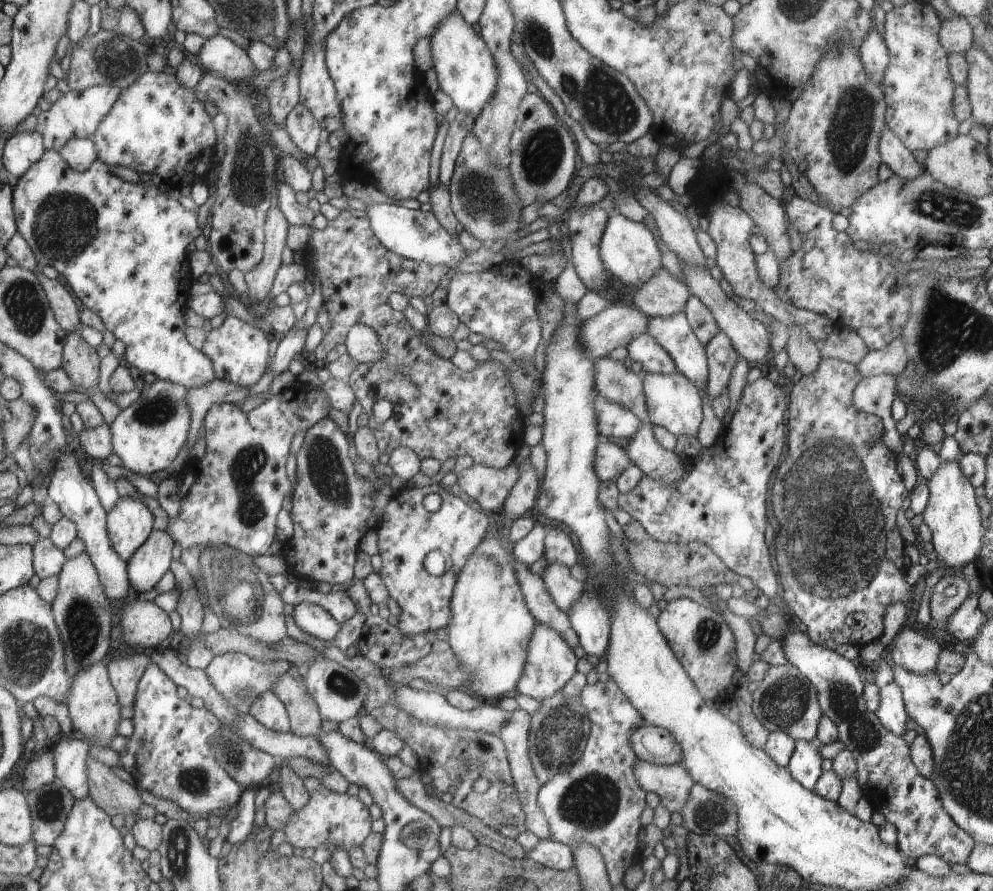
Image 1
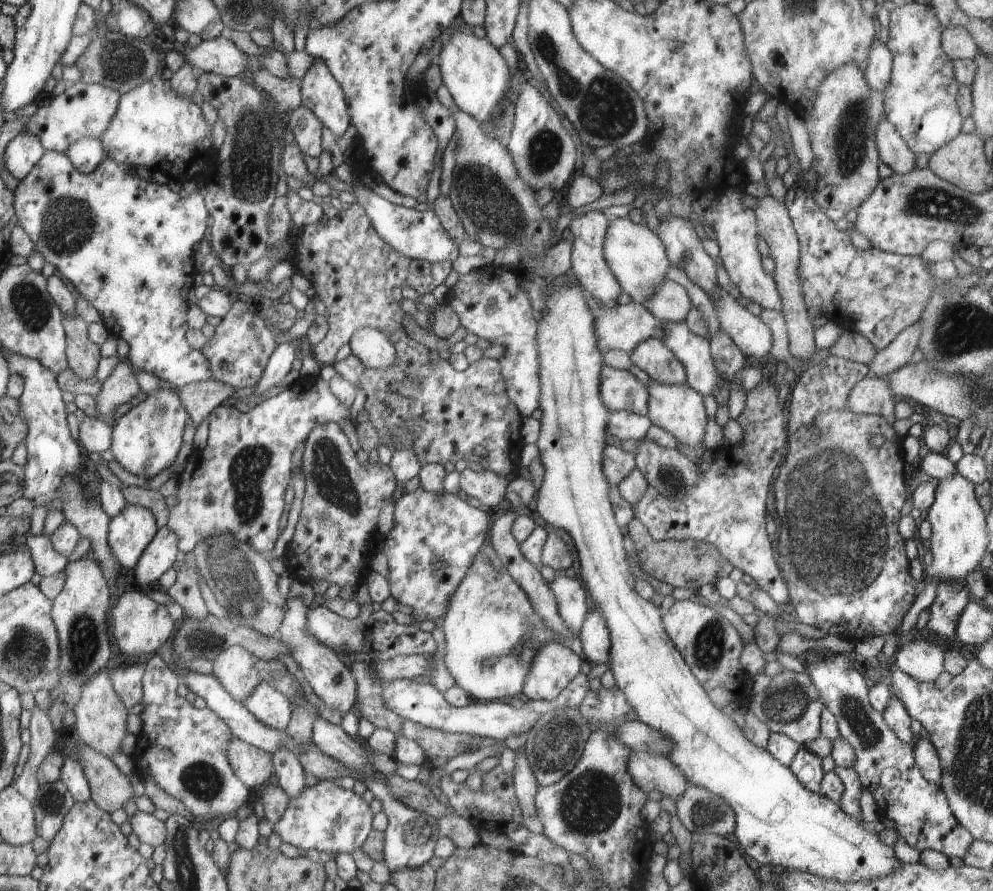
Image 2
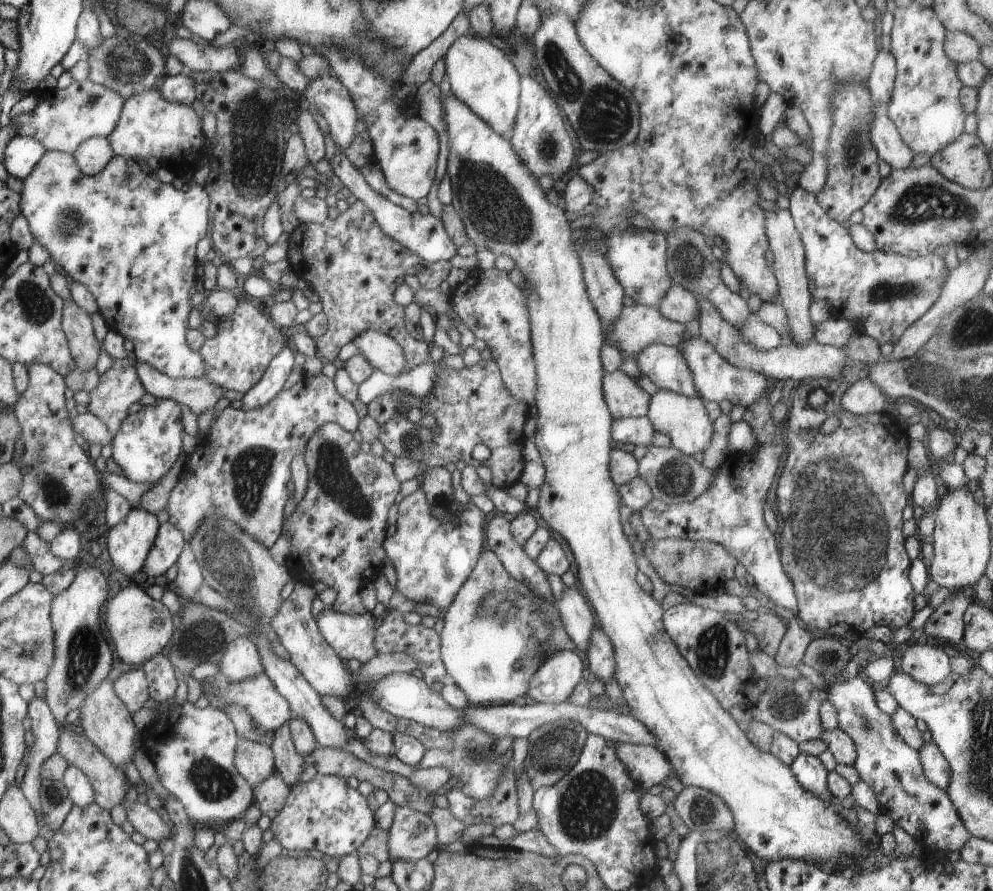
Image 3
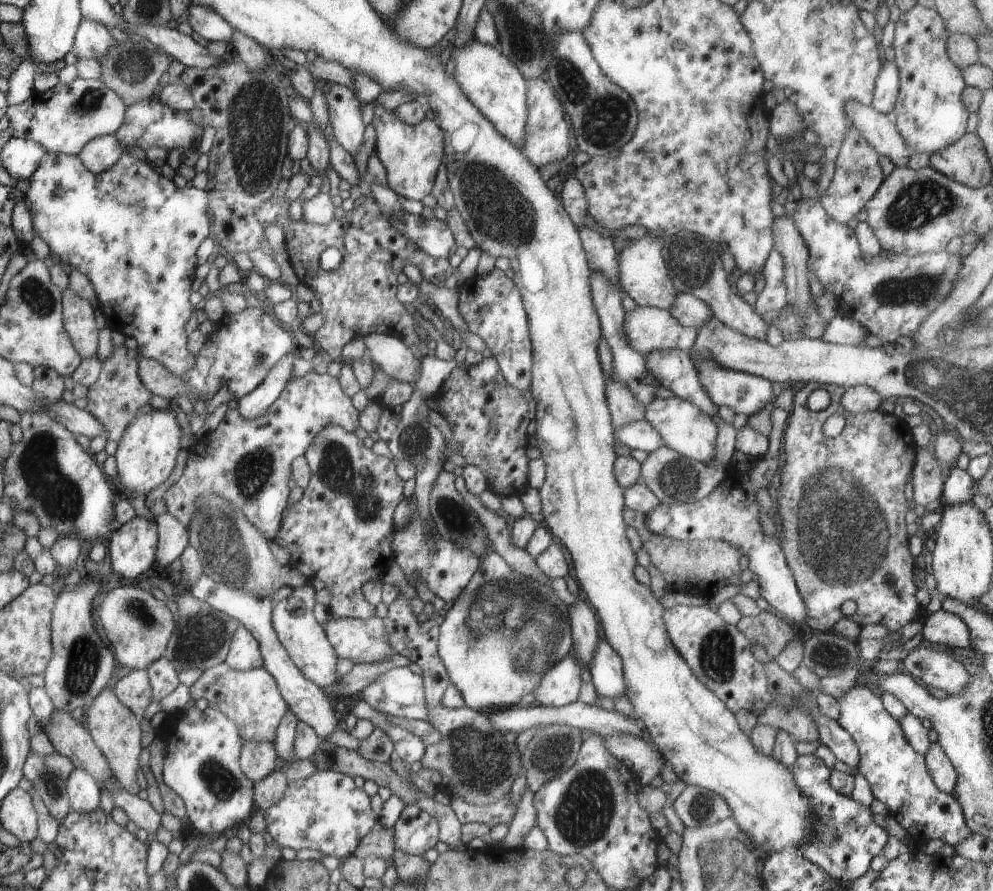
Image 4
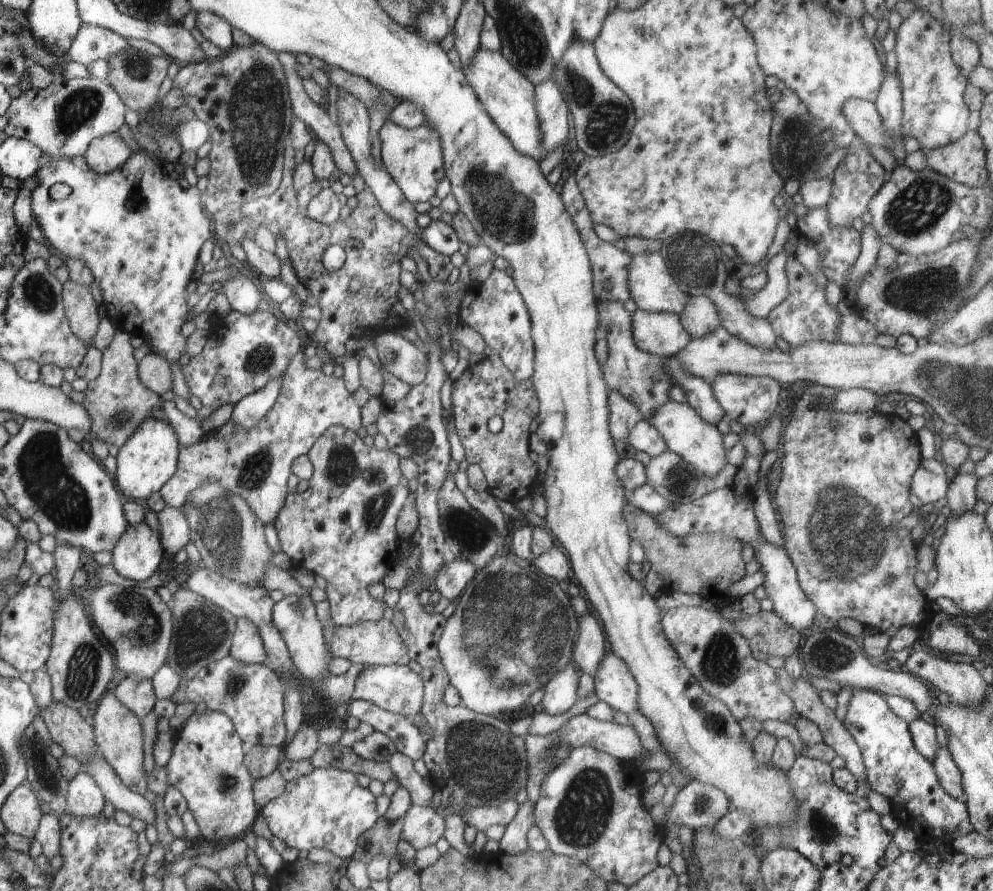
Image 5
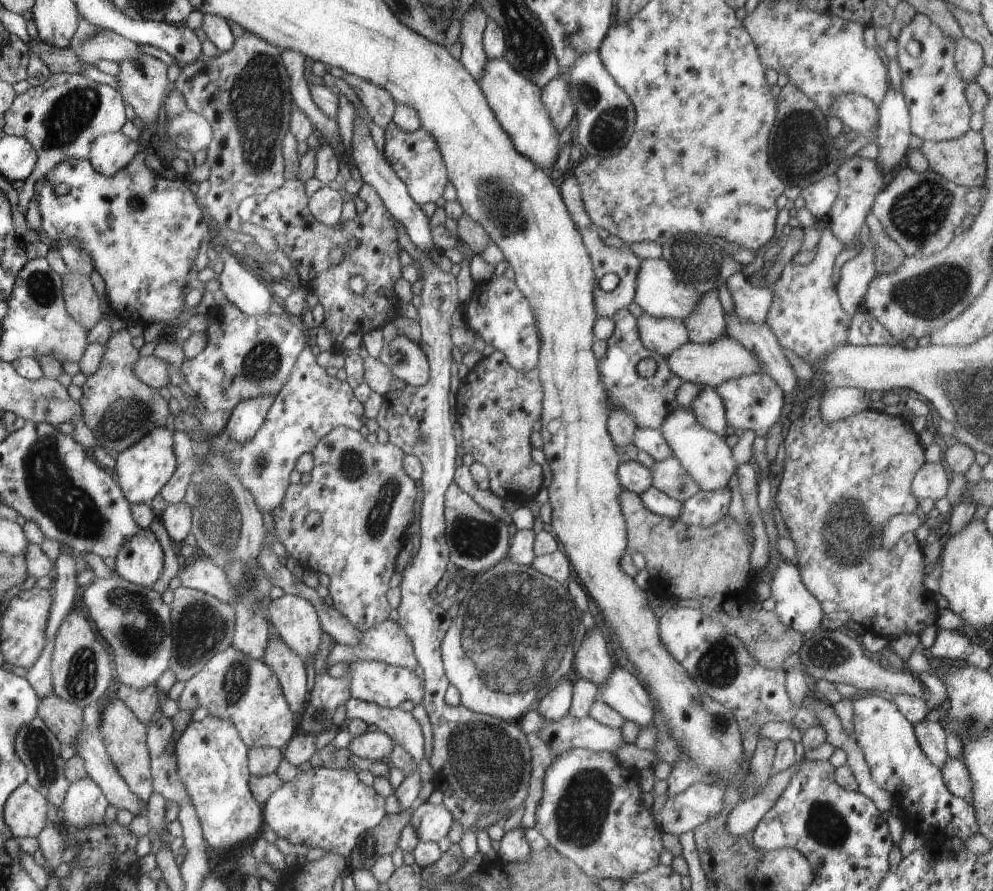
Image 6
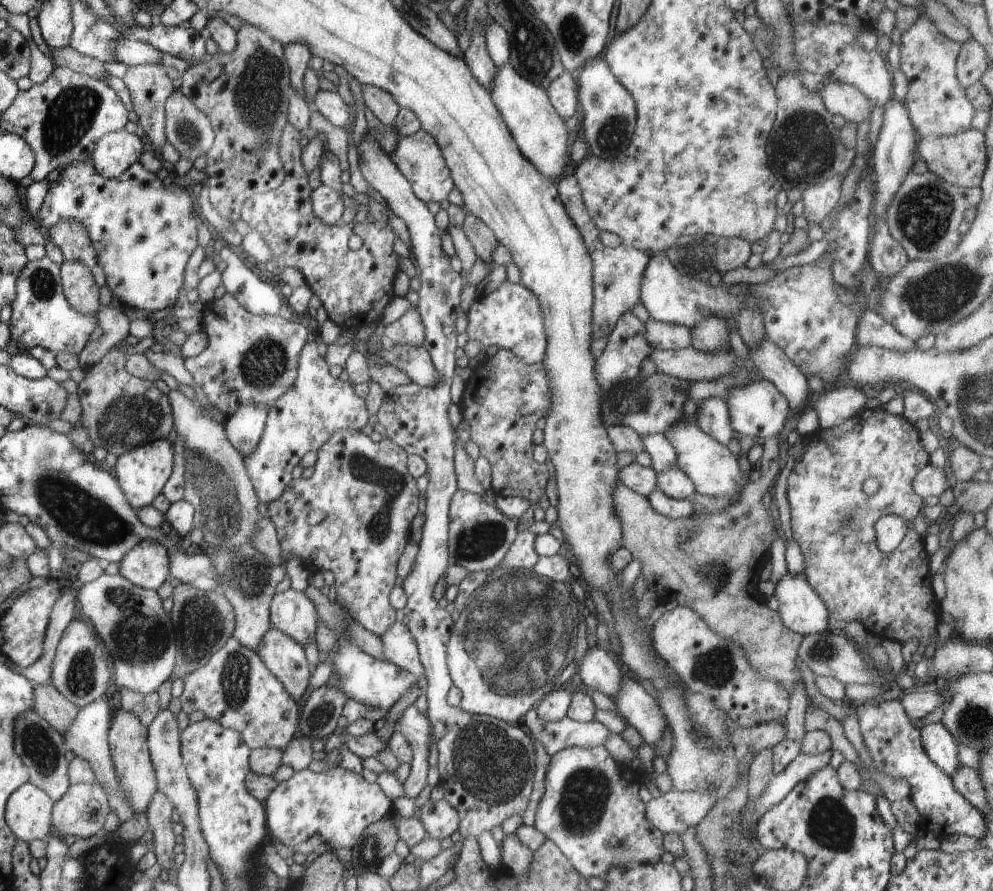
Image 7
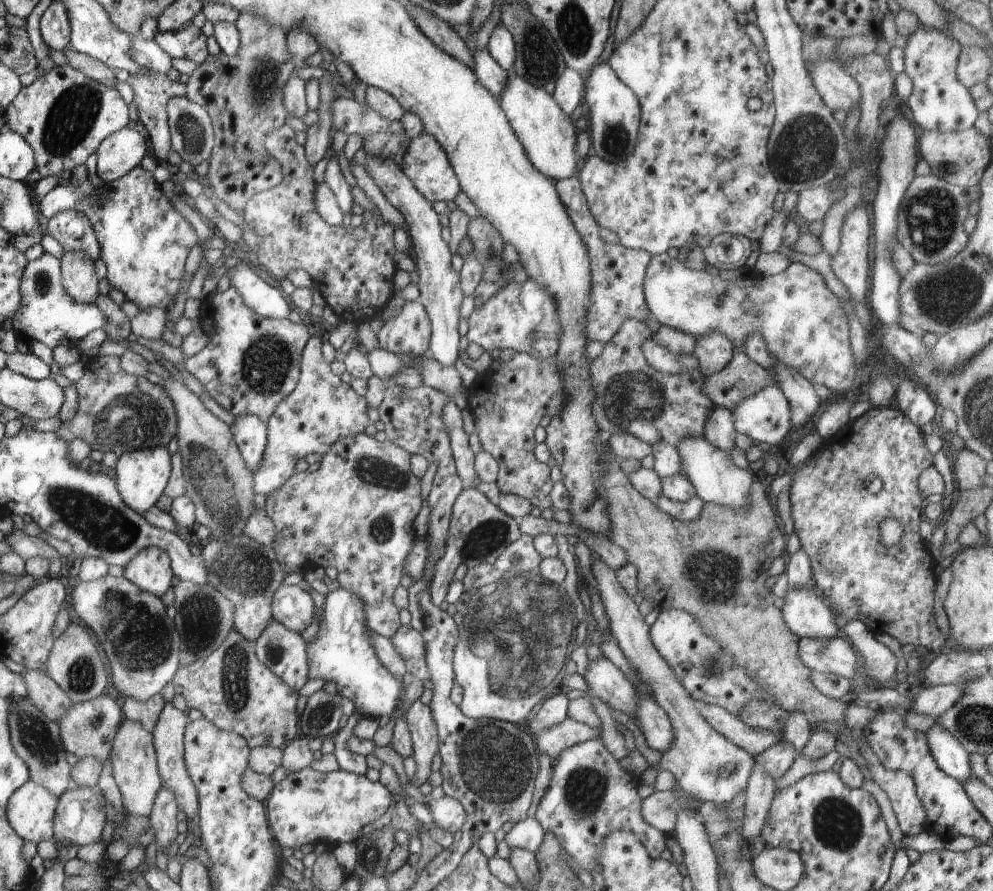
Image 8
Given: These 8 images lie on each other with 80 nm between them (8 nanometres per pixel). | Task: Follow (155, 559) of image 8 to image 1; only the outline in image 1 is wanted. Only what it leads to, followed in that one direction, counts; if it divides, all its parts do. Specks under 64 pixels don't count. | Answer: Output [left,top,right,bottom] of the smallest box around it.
[107,496,154,564]

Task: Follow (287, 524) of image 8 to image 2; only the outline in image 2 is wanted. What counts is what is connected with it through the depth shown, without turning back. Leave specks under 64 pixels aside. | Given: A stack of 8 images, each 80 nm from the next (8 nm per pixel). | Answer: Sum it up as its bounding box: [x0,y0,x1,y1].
[285,422,398,600]

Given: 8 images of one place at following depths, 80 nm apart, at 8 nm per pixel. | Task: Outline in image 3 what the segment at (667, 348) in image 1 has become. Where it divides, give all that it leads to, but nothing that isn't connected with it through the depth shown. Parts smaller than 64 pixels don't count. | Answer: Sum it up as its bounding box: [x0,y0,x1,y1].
[676,335,768,409]

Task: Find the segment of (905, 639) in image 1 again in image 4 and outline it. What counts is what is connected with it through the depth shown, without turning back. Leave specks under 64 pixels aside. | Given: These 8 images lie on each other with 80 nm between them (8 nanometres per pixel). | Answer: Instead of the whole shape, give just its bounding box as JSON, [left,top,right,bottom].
[900,646,972,695]

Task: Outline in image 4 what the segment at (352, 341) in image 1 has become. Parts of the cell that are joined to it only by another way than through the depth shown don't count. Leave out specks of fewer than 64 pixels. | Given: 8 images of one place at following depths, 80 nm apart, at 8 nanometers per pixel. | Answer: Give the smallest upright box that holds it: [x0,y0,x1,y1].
[363,334,422,383]

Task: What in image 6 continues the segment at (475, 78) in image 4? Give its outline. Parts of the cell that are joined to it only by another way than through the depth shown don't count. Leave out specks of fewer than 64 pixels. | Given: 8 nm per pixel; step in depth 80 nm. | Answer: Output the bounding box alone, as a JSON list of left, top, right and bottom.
[478,59,559,171]

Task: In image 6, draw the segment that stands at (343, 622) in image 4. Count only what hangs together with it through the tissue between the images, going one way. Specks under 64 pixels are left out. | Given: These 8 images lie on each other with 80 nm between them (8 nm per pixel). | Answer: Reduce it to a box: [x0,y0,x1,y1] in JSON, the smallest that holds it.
[325,619,418,670]

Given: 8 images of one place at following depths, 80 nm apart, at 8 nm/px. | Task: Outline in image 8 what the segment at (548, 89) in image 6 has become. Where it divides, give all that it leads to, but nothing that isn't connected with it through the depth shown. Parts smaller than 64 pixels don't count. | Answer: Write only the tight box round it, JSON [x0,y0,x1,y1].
[552,69,585,115]

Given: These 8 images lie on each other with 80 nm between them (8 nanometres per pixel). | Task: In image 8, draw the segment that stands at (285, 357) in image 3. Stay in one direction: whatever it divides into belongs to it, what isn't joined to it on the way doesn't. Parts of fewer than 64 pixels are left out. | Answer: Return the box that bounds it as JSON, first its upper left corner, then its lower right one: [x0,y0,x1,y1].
[229,414,267,472]

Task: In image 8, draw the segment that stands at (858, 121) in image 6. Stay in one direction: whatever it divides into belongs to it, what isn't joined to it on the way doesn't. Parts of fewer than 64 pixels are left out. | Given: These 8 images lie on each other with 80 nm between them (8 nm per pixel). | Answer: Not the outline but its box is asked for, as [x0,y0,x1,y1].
[808,61,861,113]

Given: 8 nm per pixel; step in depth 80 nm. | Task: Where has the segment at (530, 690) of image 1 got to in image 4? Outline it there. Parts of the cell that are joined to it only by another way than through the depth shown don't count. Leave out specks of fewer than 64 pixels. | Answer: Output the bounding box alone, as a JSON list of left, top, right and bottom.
[534,653,587,708]

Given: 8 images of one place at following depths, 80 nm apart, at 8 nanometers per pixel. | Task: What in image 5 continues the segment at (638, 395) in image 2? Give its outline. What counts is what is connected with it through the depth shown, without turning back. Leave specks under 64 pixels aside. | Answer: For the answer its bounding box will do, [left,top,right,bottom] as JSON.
[608,392,644,441]

